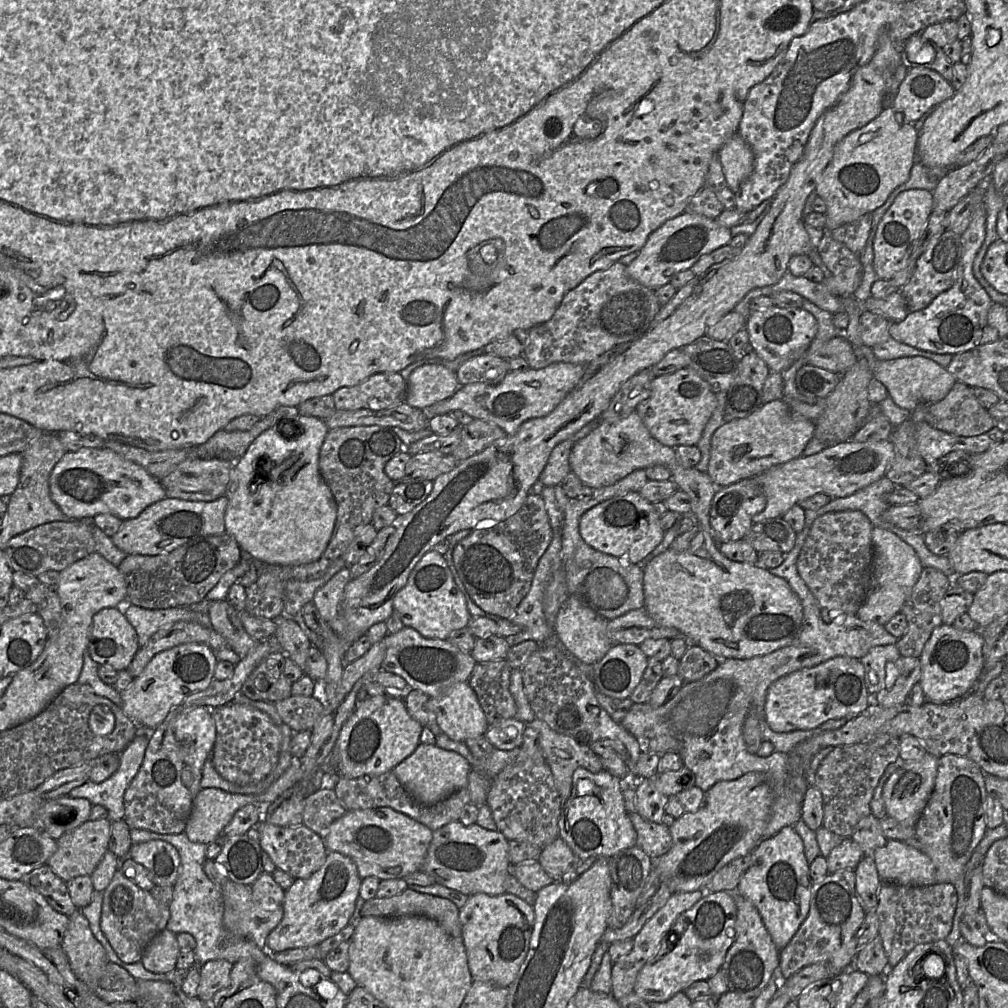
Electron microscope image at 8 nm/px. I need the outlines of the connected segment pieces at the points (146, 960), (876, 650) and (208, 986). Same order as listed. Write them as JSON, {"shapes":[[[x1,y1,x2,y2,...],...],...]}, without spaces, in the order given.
{"shapes":[[[164,929,150,941,141,958,145,969,159,974,169,974,176,970,176,961,180,952,176,935]],[[895,645,876,646,859,661,865,670,865,684,868,693,878,693,885,684,886,664,896,662,900,653]],[[210,960,199,968,200,983,198,998,212,1003,214,995,230,984,230,972,233,964,227,960]]]}

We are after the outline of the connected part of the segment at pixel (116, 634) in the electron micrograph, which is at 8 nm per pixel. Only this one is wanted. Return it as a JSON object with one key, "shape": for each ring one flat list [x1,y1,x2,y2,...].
{"shape":[[117,608,93,616,87,651,99,665,126,670,139,649,135,629]]}

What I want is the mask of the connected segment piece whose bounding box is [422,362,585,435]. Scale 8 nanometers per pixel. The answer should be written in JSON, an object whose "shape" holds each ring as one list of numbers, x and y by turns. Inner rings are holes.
{"shape":[[558,362,542,369,528,368,525,371,509,371,499,384,476,382,462,385,452,397,422,410,428,419,435,415,462,410,474,419,496,424,507,435,513,435,526,420,544,417,552,412,578,384,584,374,584,369,583,365]]}

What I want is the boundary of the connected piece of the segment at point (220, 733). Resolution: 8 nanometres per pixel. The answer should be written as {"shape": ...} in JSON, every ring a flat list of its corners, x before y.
{"shape":[[230,702,211,708,216,739,211,760,219,775,229,782,244,786,265,778,277,763,281,734,270,717,249,705]]}

